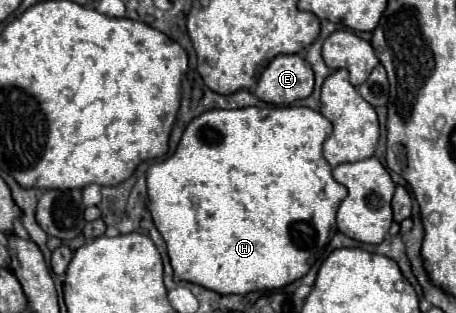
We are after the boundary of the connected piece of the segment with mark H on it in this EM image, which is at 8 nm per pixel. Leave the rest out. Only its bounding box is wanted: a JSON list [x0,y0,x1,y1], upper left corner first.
[146,106,348,294]

